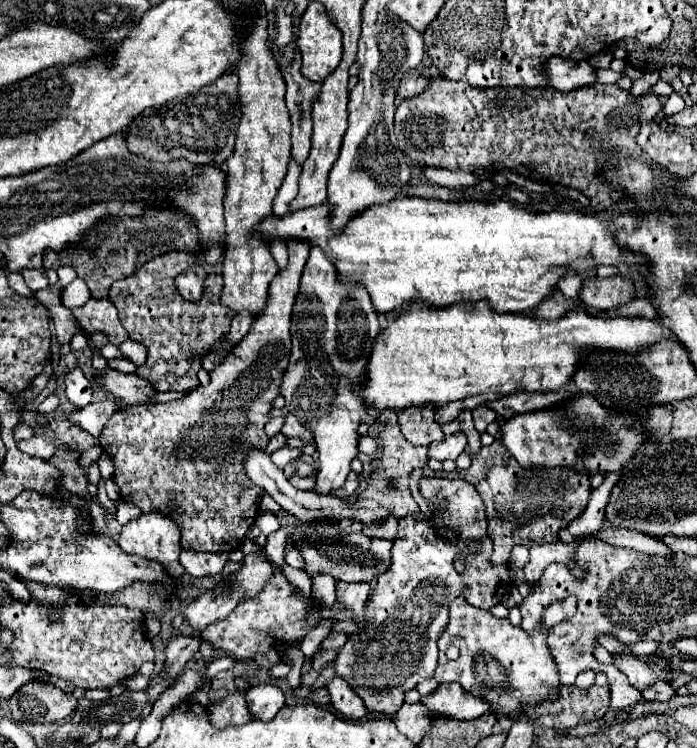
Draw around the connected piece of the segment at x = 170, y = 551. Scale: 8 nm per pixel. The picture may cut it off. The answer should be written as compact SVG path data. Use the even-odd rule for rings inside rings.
M157 511L141 513L137 519L129 521L121 529L119 545L129 555L139 555L139 557L149 557L153 561L161 561L169 569L169 573L173 573L173 577L181 577L185 573L183 565L177 561L181 553L181 527L175 525L173 519L167 515L161 515Z

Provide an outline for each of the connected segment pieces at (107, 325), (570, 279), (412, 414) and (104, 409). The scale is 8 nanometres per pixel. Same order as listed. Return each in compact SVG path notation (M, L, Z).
M89 299L83 307L75 309L75 319L87 333L103 333L109 337L109 343L115 343L115 305L109 299Z
M570 270L567 275L560 280L558 283L558 288L560 291L563 291L567 297L573 297L573 299L577 299L577 297L579 297L581 283L583 283L581 275L577 275L575 271Z
M411 405L399 411L399 427L403 437L413 445L431 445L445 435L441 425L433 419L435 405Z
M111 399L89 403L87 407L75 411L69 415L71 421L81 425L85 431L89 431L93 437L99 437L103 431L103 425L109 421L109 417L117 411L117 403Z

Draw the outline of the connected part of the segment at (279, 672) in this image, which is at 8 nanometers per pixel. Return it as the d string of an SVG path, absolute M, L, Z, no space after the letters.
M280 661L279 663L275 664L269 670L269 677L274 680L285 679L287 674L292 669L293 665L291 663L286 663L284 661Z

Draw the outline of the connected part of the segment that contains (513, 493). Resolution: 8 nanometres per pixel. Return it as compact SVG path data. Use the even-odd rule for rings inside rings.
M501 437L493 441L489 447L481 447L477 453L471 453L471 467L465 471L455 471L455 473L445 473L449 479L465 479L469 481L477 493L483 497L485 513L487 513L487 527L489 527L489 537L493 539L493 555L491 561L493 565L507 565L511 549L515 545L541 545L541 543L555 543L559 541L559 531L569 527L573 519L577 519L591 495L591 481L589 473L585 469L571 469L571 467L521 467L515 457L505 449L501 443Z

